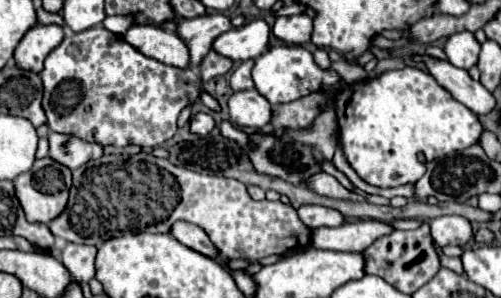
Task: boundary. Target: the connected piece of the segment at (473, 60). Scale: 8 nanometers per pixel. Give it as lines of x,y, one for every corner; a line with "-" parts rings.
457,32
457,34
449,36
447,44
445,44
447,60
453,66
463,68
463,70
469,70
471,66
477,64
479,50
481,50
481,44
475,40
473,32

